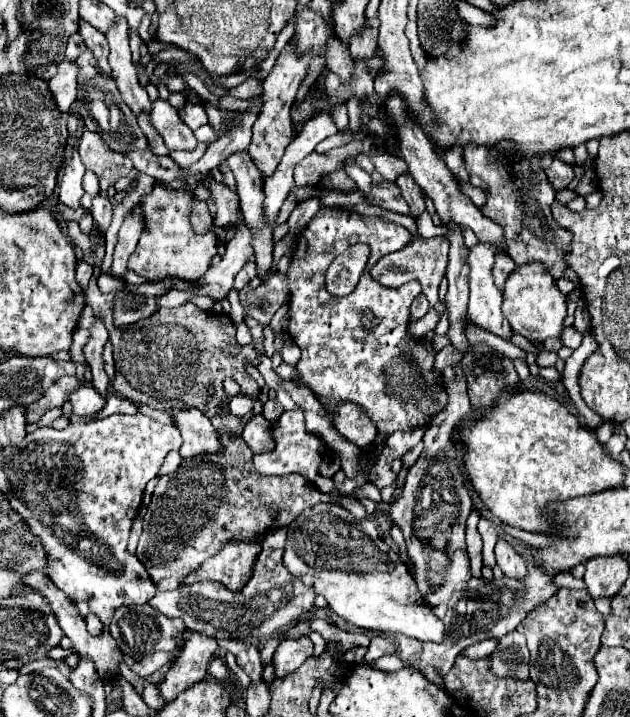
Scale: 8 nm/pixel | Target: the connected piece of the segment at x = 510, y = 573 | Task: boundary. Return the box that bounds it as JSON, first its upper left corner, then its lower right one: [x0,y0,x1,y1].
[495,539,527,579]

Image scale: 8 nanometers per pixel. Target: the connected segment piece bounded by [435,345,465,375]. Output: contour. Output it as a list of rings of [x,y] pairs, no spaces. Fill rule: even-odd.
[[[443,347],[439,353],[437,353],[437,357],[435,357],[435,371],[437,371],[437,375],[441,375],[441,371],[445,369],[445,367],[453,367],[455,363],[459,363],[461,359],[463,359],[463,355],[465,353],[461,353],[459,355],[459,351],[455,351],[453,347]]]

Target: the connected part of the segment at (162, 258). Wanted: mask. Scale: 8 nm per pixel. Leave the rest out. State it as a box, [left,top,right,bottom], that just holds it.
[129,181,217,281]

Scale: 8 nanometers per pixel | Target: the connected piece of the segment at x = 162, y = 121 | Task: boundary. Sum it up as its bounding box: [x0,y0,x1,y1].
[151,99,197,151]

